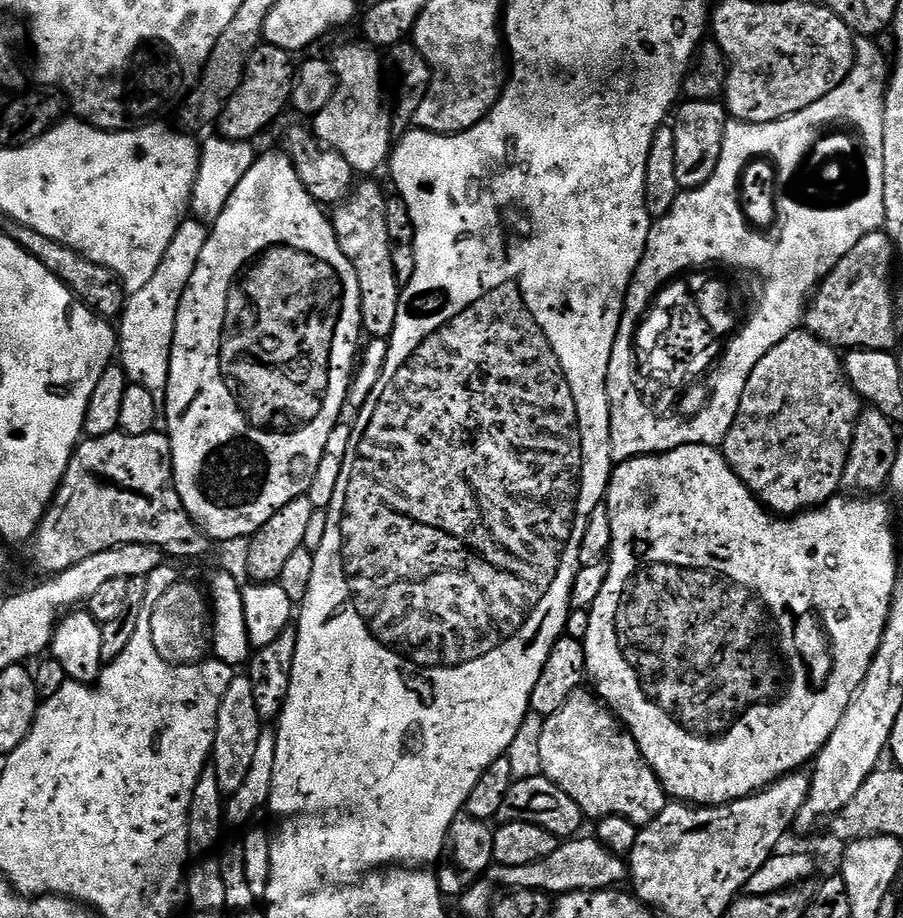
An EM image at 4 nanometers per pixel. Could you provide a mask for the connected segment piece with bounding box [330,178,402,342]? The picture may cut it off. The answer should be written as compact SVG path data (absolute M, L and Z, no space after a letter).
M375 179L365 180L368 180L365 184L360 182L353 187L348 199L331 213L330 219L346 258L350 258L358 274L363 331L384 342L396 329L402 285L398 282L394 270L390 230L386 228L388 196L372 181Z

